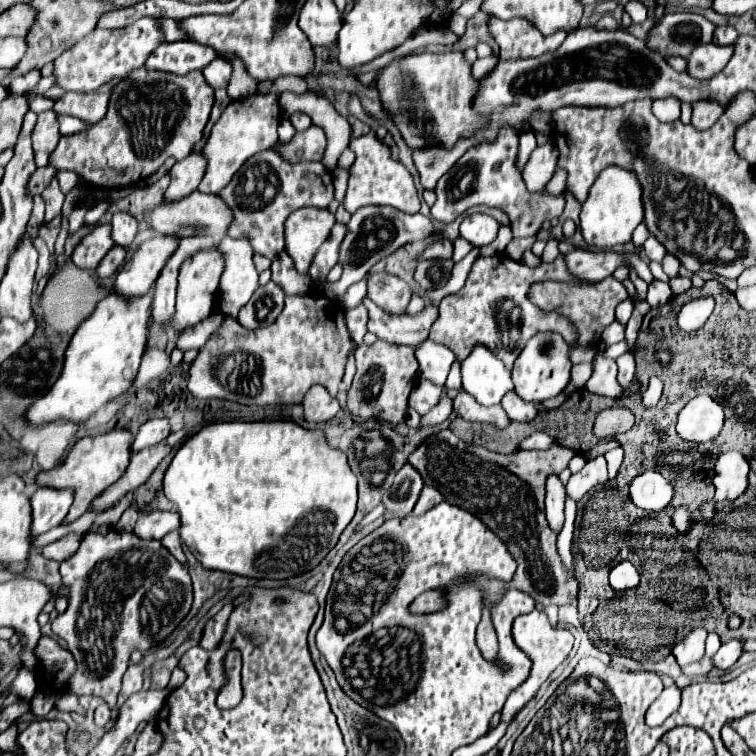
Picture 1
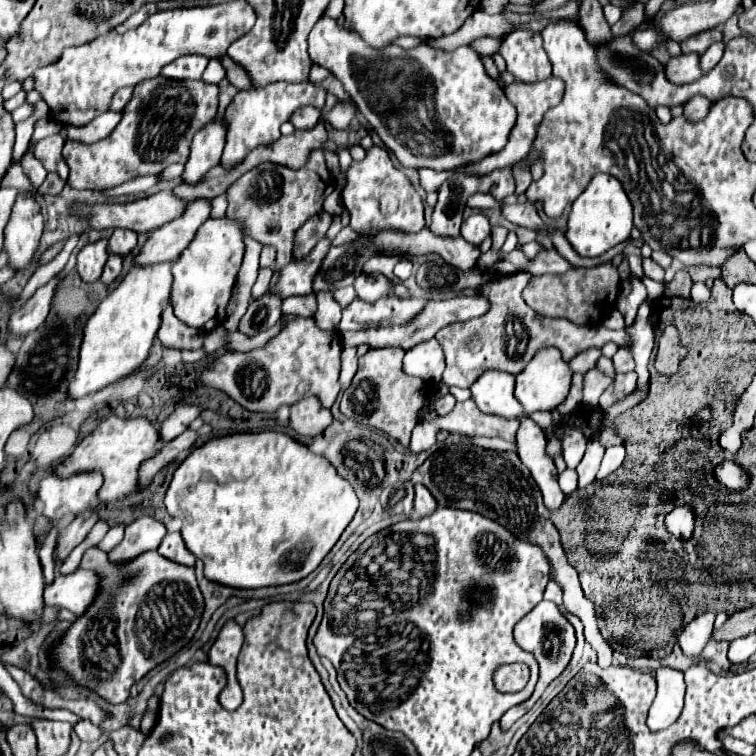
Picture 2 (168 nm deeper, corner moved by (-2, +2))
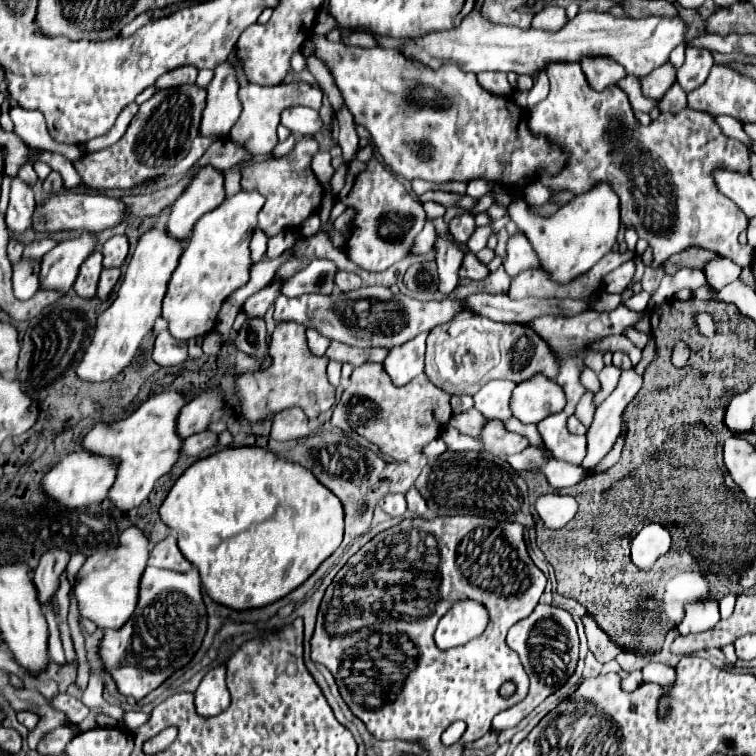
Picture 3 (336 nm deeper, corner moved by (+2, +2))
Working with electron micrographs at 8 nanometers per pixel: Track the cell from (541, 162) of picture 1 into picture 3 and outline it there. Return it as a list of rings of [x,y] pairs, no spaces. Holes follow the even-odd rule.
[[[490,225],[476,228],[473,235],[467,242],[467,246],[470,252],[477,254],[483,248],[486,247],[489,236],[492,234]]]

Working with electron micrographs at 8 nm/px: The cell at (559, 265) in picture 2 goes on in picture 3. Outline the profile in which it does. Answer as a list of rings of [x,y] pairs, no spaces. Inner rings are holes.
[[[515,233],[515,235],[509,237],[503,267],[511,277],[519,275],[519,271],[539,267],[539,259],[537,259],[537,255],[535,255],[535,251],[533,251],[533,247],[531,247],[531,243],[527,241],[525,235]]]

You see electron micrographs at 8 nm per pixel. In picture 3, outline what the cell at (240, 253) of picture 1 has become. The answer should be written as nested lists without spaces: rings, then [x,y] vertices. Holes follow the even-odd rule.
[[[257,229],[253,233],[253,239],[251,239],[251,257],[253,257],[253,261],[261,261],[263,259],[263,255],[267,251],[267,241],[269,241],[269,237],[263,235],[261,229]]]

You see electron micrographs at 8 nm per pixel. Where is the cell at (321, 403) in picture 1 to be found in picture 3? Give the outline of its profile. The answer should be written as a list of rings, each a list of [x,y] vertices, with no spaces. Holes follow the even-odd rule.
[[[291,407],[273,415],[273,425],[269,435],[271,439],[289,441],[289,439],[301,439],[307,435],[309,435],[309,419],[299,407]]]

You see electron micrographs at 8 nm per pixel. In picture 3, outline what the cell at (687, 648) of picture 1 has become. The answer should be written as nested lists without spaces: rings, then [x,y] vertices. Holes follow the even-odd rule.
[[[699,599],[685,607],[685,617],[677,625],[681,635],[701,633],[715,627],[719,621],[719,601],[717,599]]]

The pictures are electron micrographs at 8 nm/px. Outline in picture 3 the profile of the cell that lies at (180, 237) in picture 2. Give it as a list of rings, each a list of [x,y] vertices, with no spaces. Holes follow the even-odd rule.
[[[211,165],[201,167],[191,181],[191,187],[181,193],[181,197],[171,207],[171,217],[167,229],[173,237],[185,241],[199,217],[213,211],[225,199],[223,171]]]

